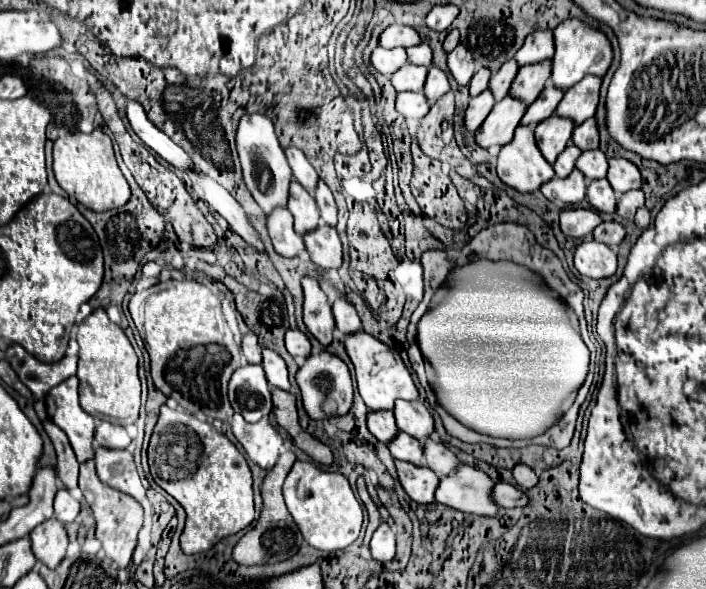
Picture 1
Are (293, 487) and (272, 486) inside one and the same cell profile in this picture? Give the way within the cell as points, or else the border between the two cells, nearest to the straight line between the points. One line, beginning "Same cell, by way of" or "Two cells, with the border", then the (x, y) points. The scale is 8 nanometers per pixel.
Two cells, with the border (283, 493), (283, 485), (286, 476), (290, 473), (292, 466), (296, 463), (297, 460)

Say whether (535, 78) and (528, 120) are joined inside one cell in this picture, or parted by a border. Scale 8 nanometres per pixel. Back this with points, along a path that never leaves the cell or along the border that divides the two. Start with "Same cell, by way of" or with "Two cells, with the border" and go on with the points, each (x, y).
Two cells, with the border (527, 107), (536, 101), (536, 98), (538, 98), (538, 96), (543, 92), (543, 89), (545, 88), (547, 81), (550, 80)

